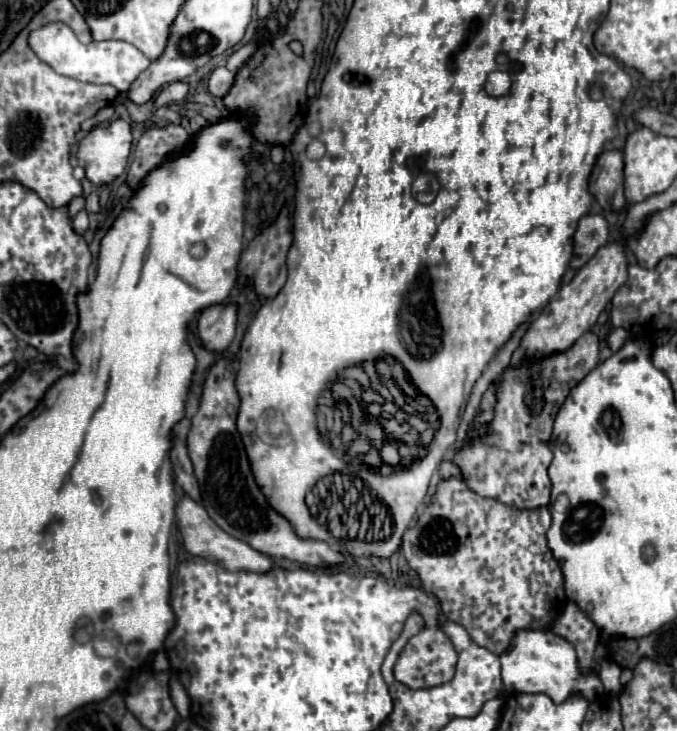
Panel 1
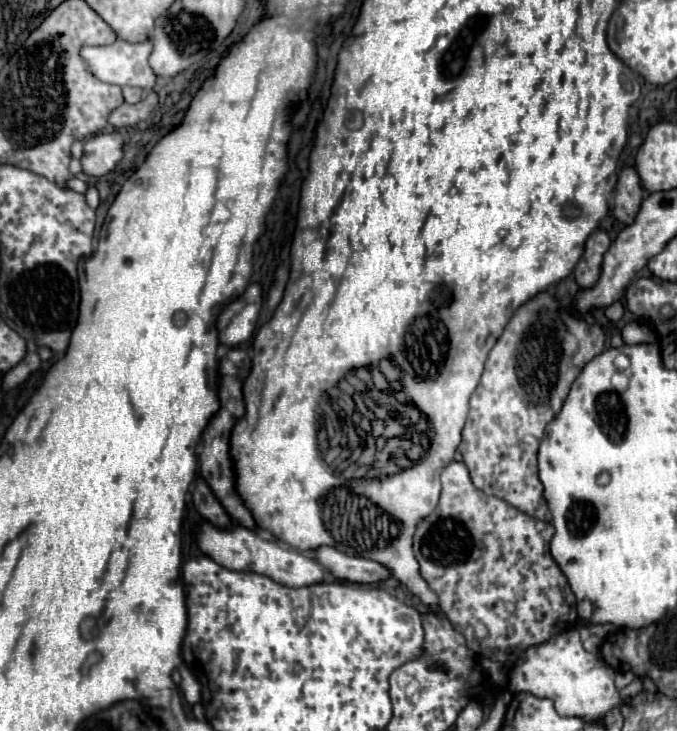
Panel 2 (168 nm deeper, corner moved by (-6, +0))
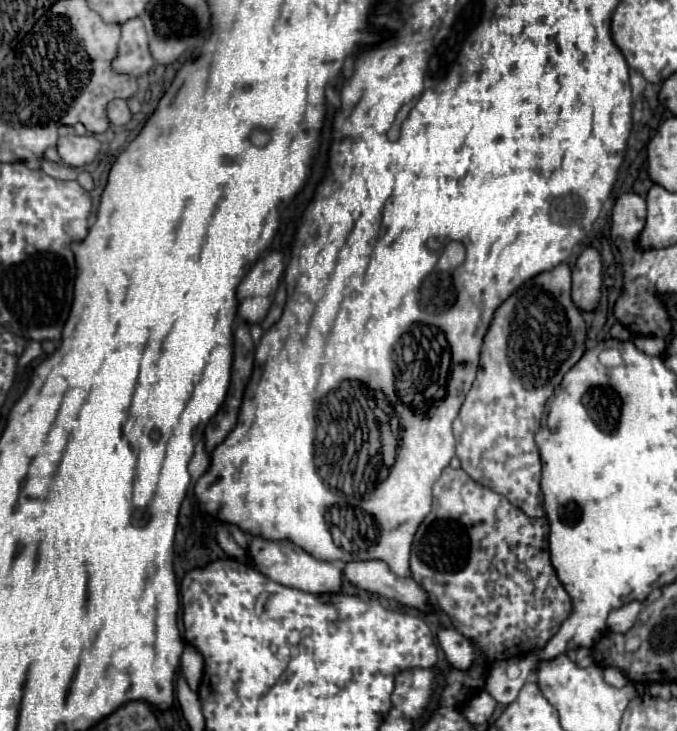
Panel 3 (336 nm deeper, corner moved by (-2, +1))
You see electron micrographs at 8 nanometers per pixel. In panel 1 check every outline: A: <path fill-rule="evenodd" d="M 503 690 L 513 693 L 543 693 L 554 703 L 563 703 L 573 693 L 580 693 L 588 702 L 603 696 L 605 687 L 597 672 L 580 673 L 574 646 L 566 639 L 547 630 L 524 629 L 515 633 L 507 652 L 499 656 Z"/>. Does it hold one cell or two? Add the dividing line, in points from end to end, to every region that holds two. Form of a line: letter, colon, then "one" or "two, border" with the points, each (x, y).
A: one

